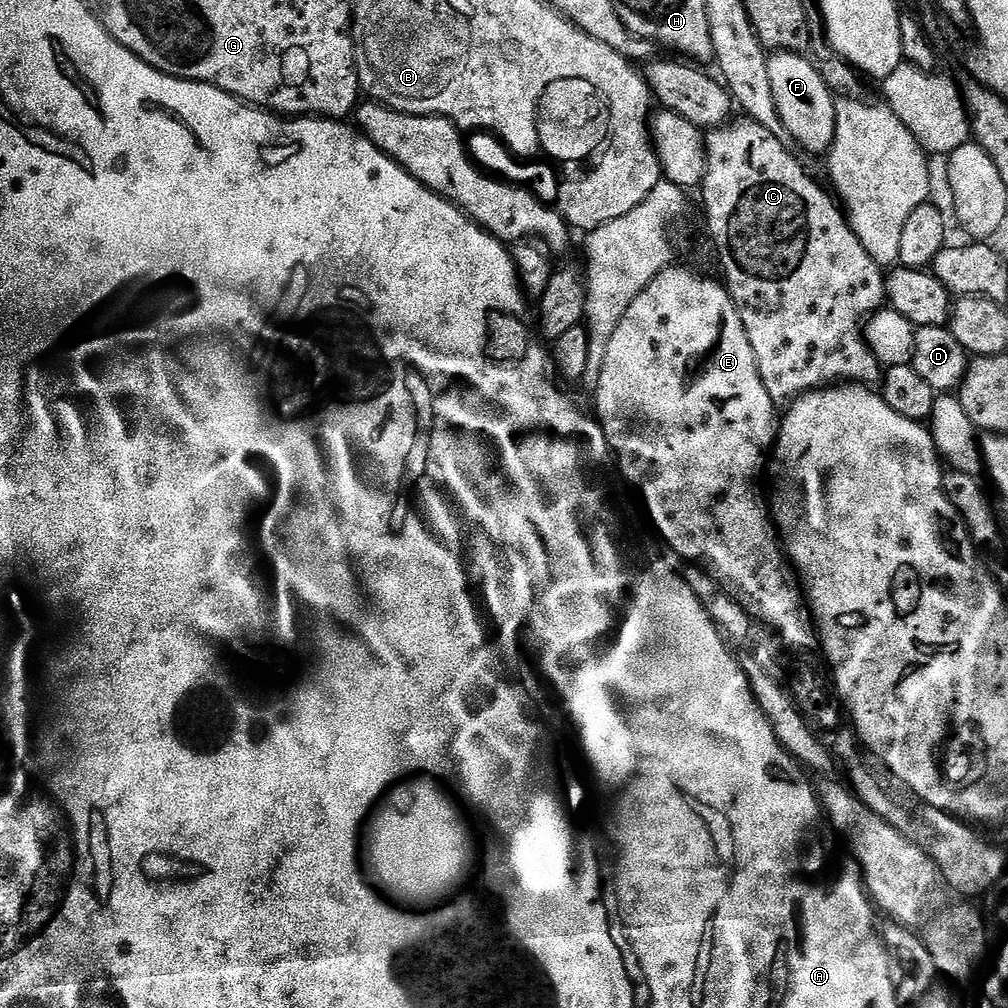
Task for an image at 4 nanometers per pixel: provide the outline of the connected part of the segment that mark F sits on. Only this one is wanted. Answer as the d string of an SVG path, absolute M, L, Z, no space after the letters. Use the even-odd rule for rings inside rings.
M778 52L769 55L770 86L774 86L774 102L778 102L778 114L782 118L786 130L790 130L790 134L794 134L797 145L801 149L804 147L808 152L824 154L829 151L835 140L835 102L837 97L826 86L819 67L815 63L811 64L807 60L808 58L807 55L798 52Z

